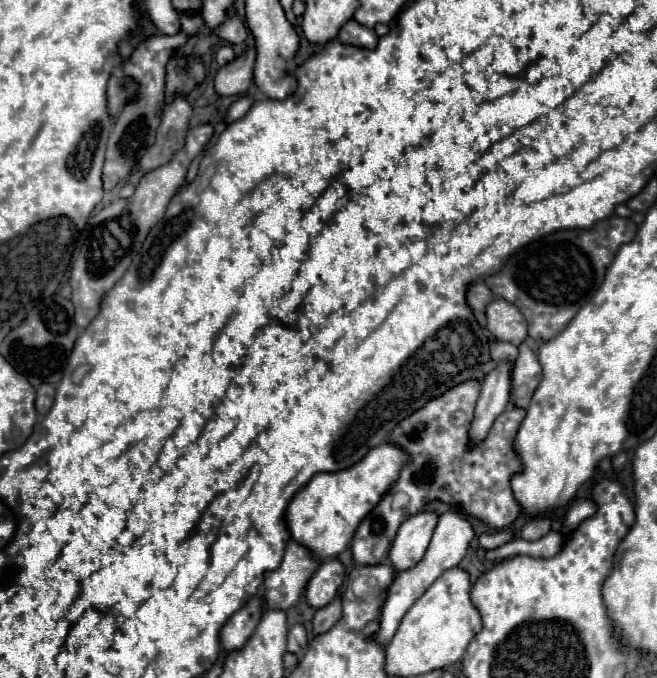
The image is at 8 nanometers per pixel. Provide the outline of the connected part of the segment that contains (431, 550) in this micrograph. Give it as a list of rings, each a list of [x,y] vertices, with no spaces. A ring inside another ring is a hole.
[[[451,510],[451,512],[445,512],[441,514],[439,518],[439,524],[433,532],[433,538],[431,538],[431,544],[423,556],[423,560],[419,564],[415,564],[411,570],[405,570],[405,572],[399,572],[397,578],[393,580],[391,588],[389,588],[389,594],[387,594],[387,602],[383,606],[383,614],[381,614],[381,628],[377,632],[377,642],[381,642],[383,646],[387,646],[403,618],[403,614],[413,606],[413,602],[449,568],[457,566],[463,556],[467,554],[467,548],[471,544],[471,540],[475,538],[475,530],[473,530],[473,524],[459,512],[459,510]]]

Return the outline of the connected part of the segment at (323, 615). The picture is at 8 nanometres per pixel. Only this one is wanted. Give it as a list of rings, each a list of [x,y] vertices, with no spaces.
[[[335,596],[331,604],[325,608],[319,608],[313,616],[313,634],[323,634],[327,632],[337,620],[341,618],[341,598]]]

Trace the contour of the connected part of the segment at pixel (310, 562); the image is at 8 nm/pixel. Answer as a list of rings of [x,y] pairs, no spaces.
[[[289,540],[281,566],[265,574],[265,582],[263,582],[265,608],[287,610],[293,604],[297,604],[311,574],[319,566],[321,560],[315,560],[309,548],[305,548],[295,540]]]

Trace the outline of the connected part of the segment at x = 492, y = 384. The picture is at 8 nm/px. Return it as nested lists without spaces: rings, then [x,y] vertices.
[[[499,362],[497,368],[485,376],[481,396],[475,406],[475,416],[469,428],[469,448],[485,440],[495,418],[505,410],[509,402],[509,384],[511,384],[509,372],[511,366],[507,362]]]

